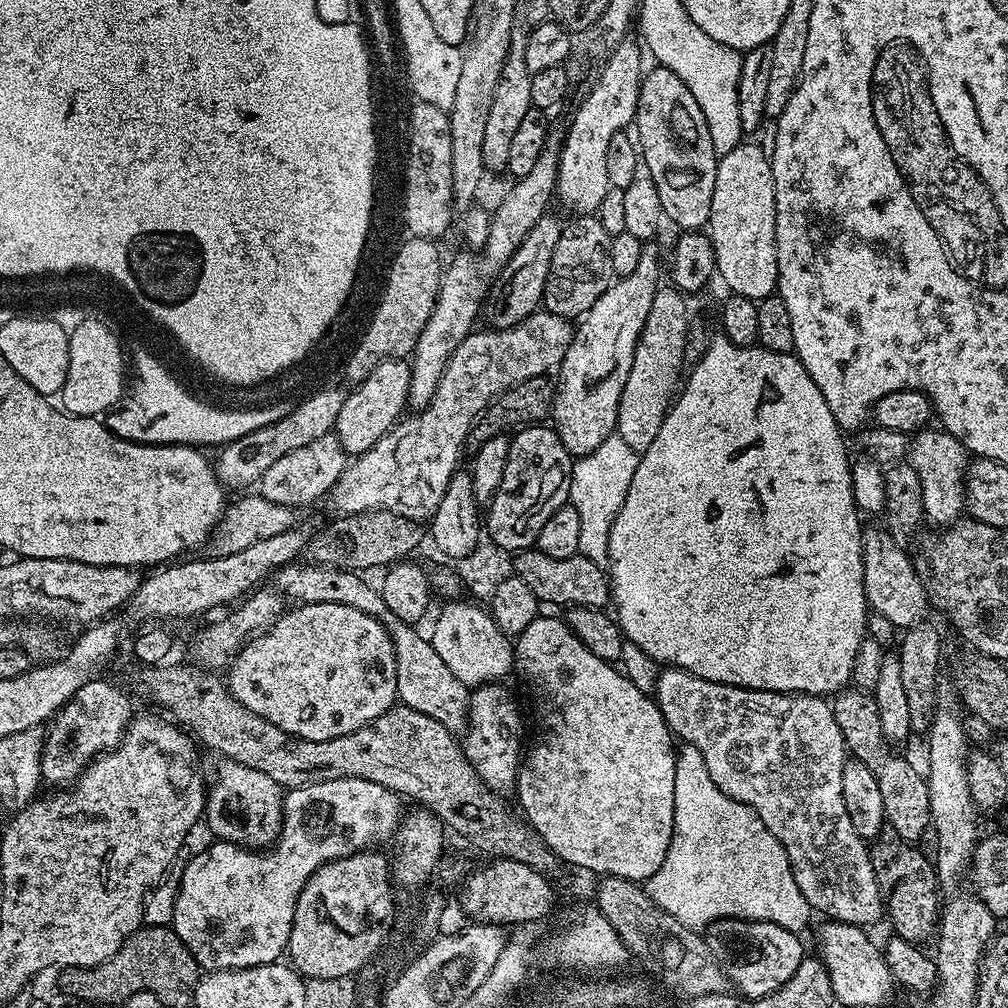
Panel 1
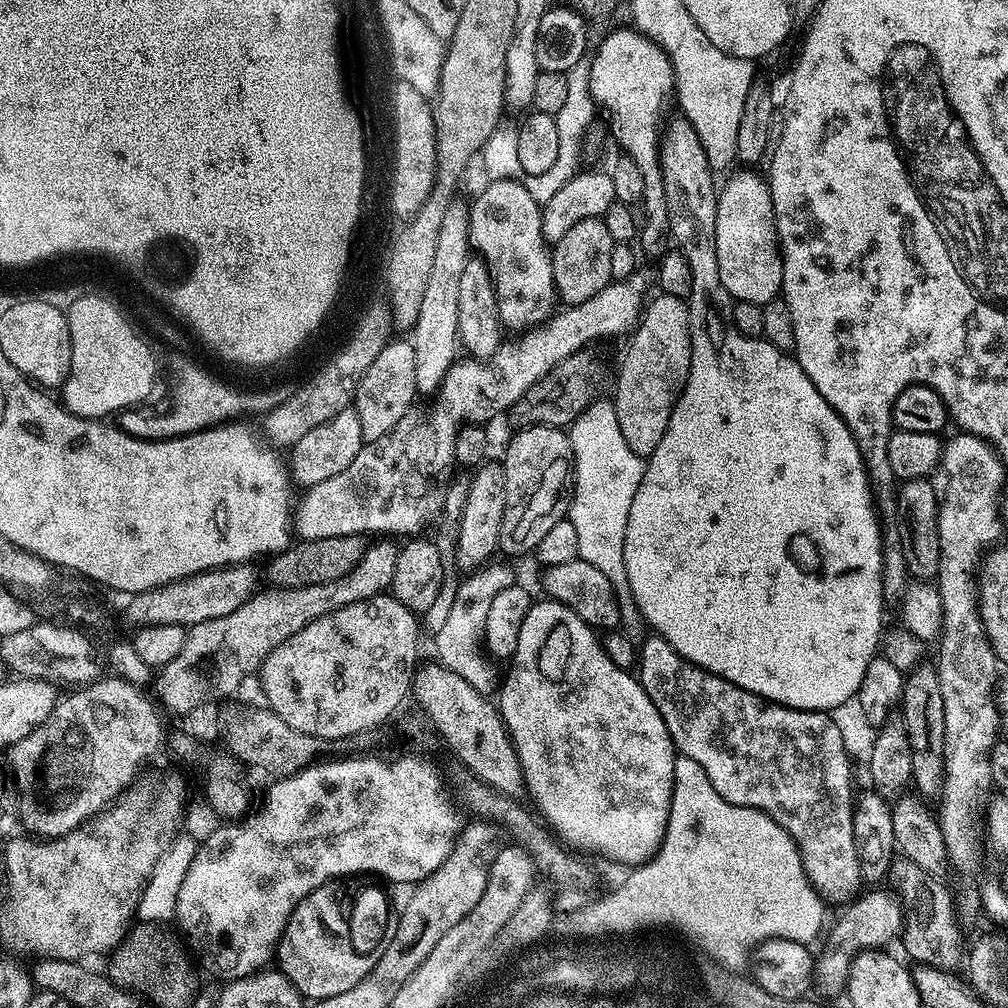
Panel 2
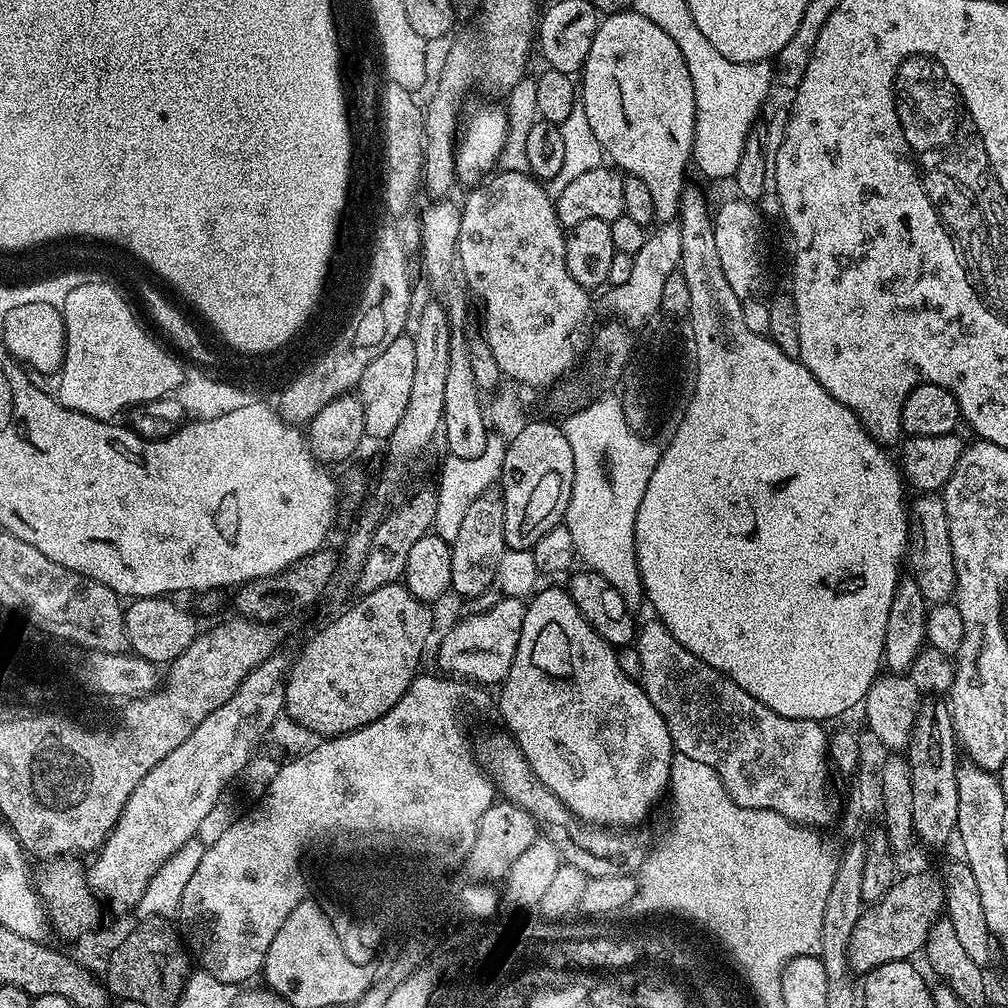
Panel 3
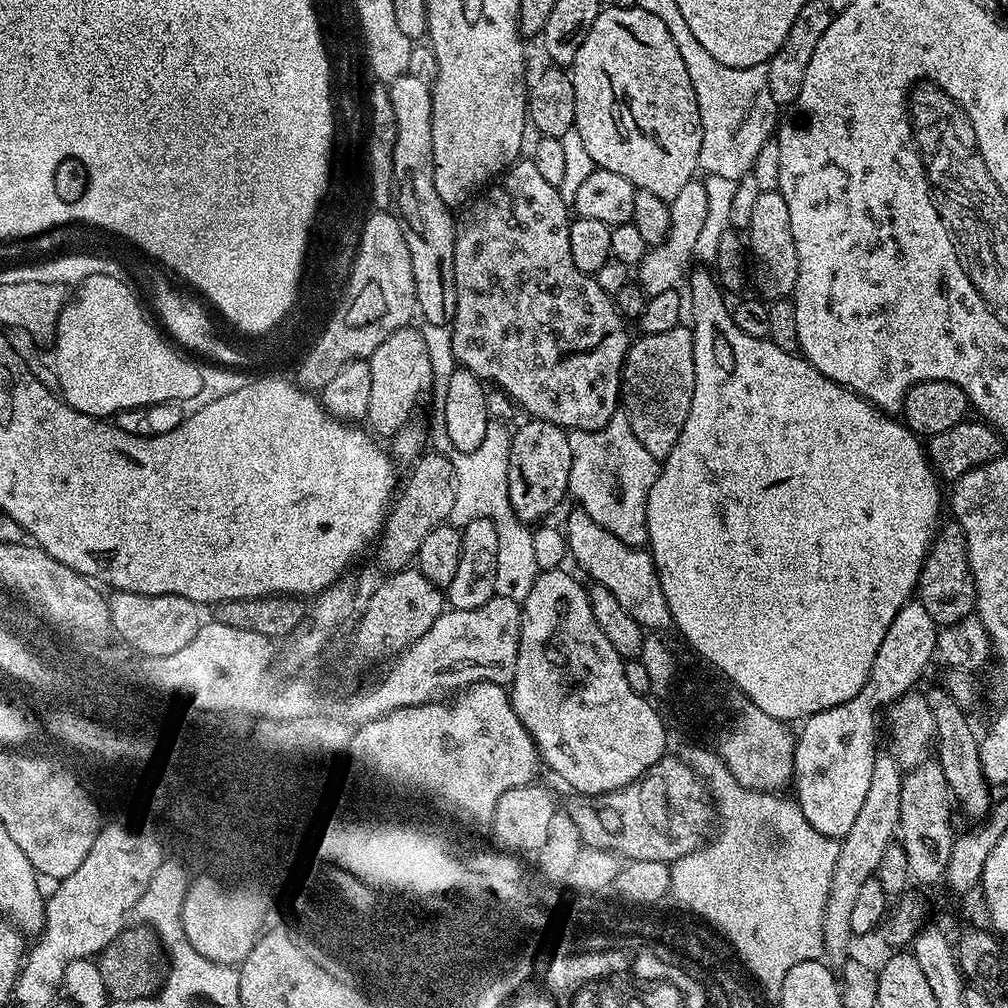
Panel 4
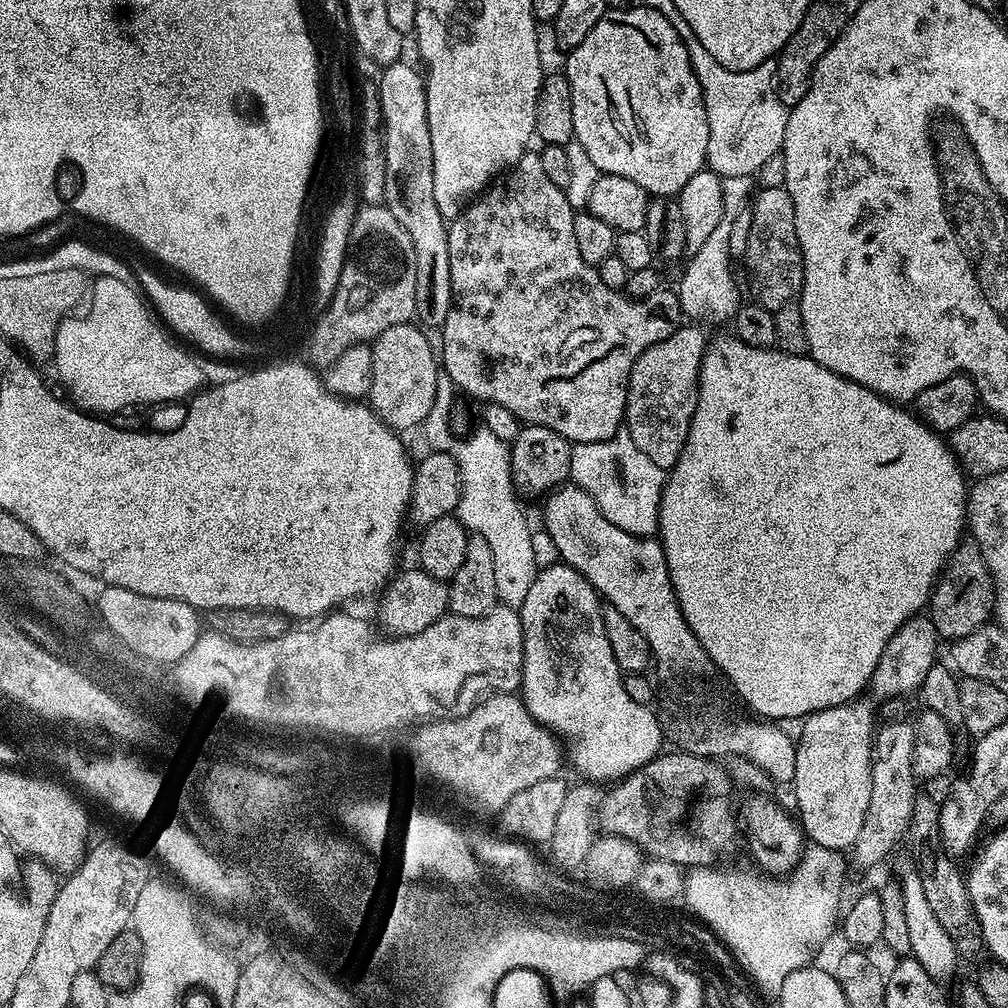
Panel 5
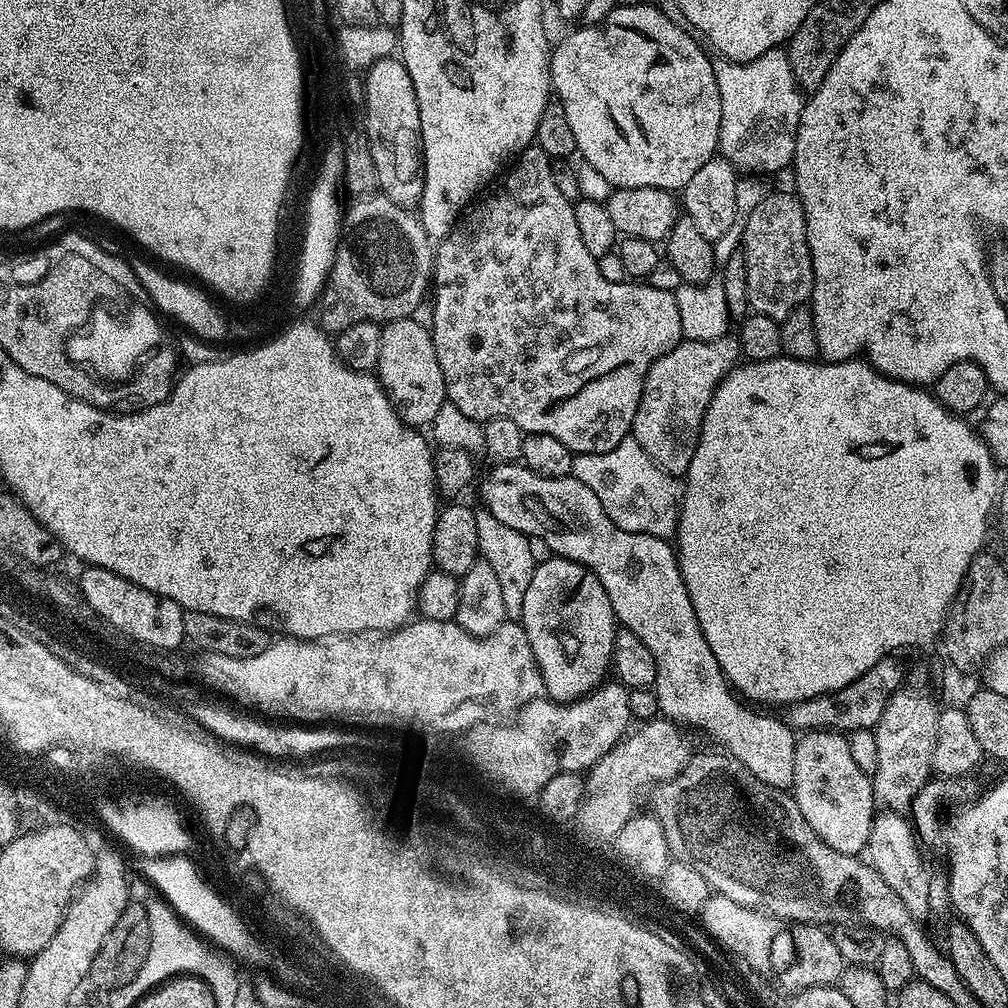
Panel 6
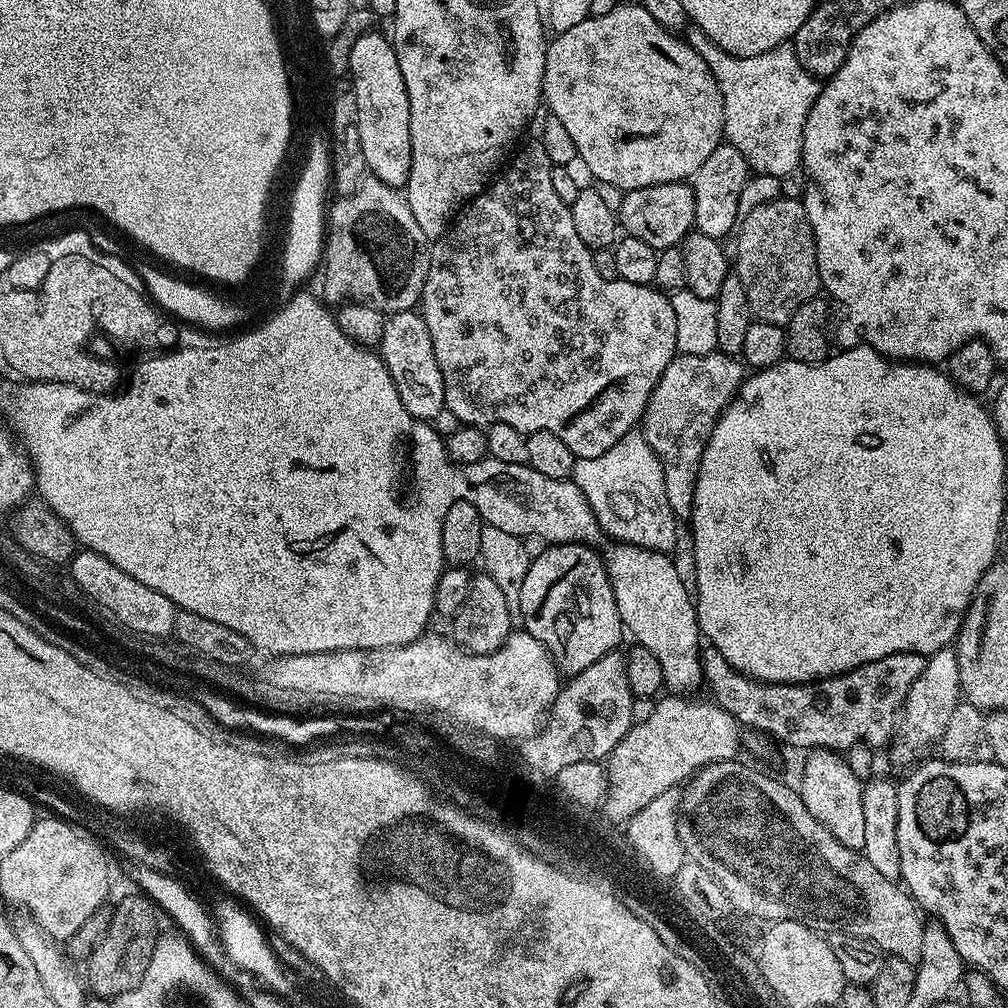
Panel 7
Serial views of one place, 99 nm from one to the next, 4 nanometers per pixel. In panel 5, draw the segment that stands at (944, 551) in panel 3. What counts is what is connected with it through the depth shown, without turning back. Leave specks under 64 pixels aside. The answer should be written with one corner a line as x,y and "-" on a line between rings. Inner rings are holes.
961,539
932,590
930,619
936,628
937,637
944,639
945,636
948,642
955,642
963,636
974,634
993,619
995,606
996,587
992,572
986,566
986,558
982,558
982,550
975,540

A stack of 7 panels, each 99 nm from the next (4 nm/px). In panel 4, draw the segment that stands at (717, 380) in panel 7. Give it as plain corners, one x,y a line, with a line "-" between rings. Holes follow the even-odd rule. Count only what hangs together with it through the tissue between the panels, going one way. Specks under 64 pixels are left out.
681,326
640,334
636,341
626,348
622,369
622,408
628,414
628,421
636,437
650,450
657,462
662,462
670,454
670,450
678,442
678,434
682,434
682,426
686,426
686,418
690,414
690,406
694,398
694,338
691,327

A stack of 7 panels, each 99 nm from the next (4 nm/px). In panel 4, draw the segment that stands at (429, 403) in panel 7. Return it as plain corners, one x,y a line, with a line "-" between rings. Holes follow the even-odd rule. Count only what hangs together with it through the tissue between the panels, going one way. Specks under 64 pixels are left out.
416,326
399,328
378,346
378,350
374,350
372,356
367,357
367,361
370,366
370,410
366,424
377,437
391,438
417,415
420,399
434,383
428,340

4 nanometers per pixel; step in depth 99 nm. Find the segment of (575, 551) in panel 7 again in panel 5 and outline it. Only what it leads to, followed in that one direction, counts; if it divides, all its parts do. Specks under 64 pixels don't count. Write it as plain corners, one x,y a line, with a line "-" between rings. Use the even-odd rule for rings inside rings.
551,564
537,571
526,602
518,611
524,635
524,673
520,683
524,705
537,722
572,742
572,764
584,775
581,777
592,782
616,782
661,755
660,744
665,743
665,736
660,720
649,705
634,702
626,694
624,676
618,662
614,662
610,638
606,638
602,600
590,582
568,564

